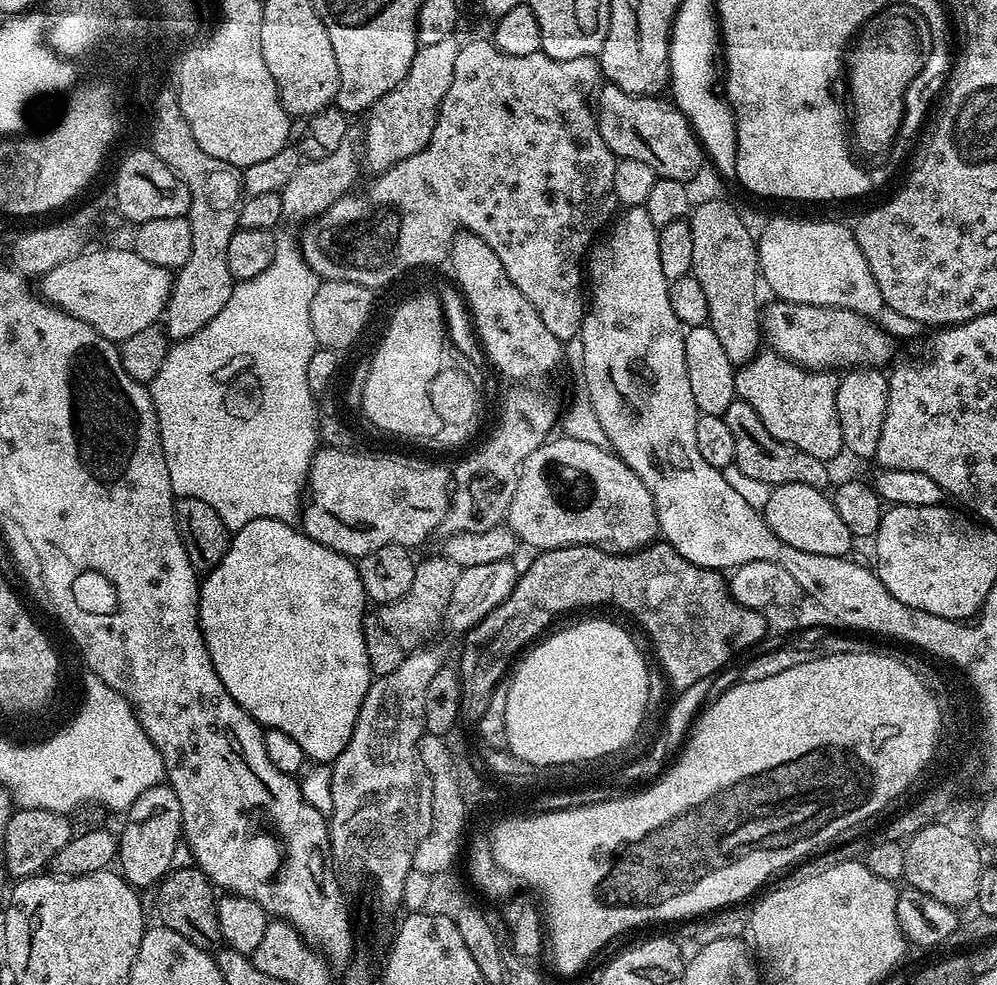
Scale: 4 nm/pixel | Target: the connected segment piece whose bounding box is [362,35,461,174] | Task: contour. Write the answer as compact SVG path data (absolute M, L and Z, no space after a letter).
M453 35L442 42L434 42L434 46L417 47L406 78L402 78L390 94L378 98L378 102L368 109L364 148L362 144L362 160L367 171L369 168L372 174L384 172L406 158L416 157L430 142L430 134L434 134L434 126L438 122L442 98L446 98L446 90L450 90L450 82L454 82L454 62L460 46L461 41Z

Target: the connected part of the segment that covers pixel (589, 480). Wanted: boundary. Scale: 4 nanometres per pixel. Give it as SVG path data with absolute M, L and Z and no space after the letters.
M560 434L538 446L525 465L521 480L514 492L506 517L507 527L521 545L529 544L532 550L565 548L571 544L594 544L613 552L638 552L657 539L660 527L654 510L650 490L642 486L642 478L622 462L613 451L602 450L593 443L582 442Z

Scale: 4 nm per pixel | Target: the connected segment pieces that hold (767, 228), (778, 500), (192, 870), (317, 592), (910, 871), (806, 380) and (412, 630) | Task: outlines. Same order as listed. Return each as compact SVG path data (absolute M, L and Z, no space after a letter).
M778 216L765 224L756 241L761 279L763 283L765 280L777 299L789 304L852 309L869 318L883 313L882 292L858 246L856 233L849 225L820 222L814 227L804 220Z
M777 484L771 489L769 501L762 509L762 515L770 530L782 542L810 554L830 554L848 556L851 553L854 537L846 530L846 522L838 518L838 510L831 499L814 486L801 484Z
M195 866L175 868L160 881L155 889L156 908L160 911L159 923L165 928L174 930L194 942L194 946L205 950L216 950L221 947L220 927L218 926L218 892L202 869Z
M258 518L254 522L246 522L246 526L235 529L228 541L228 553L199 581L200 586L200 632L208 647L214 670L218 678L226 686L230 698L242 706L265 729L282 730L282 734L290 734L298 746L302 746L305 757L312 762L331 762L346 750L346 742L354 734L354 726L358 714L362 710L362 702L372 685L373 674L370 662L366 658L366 642L364 641L364 618L366 615L366 597L362 578L358 574L353 557L343 556L318 542L314 542L299 527L286 520L274 518Z
M944 823L927 824L908 837L904 844L906 866L903 879L907 887L922 890L922 894L930 894L930 898L938 898L938 902L946 902L946 906L960 910L963 904L971 905L978 894L981 845L971 835L968 837Z
M761 350L749 364L736 368L736 394L754 409L754 414L762 418L762 426L778 438L778 442L786 442L790 446L798 446L798 450L812 455L825 462L832 462L839 452L845 451L842 442L842 426L838 422L838 386L840 376L832 370L809 370L799 368L794 362L782 358L777 352Z
M436 554L429 560L421 559L416 565L414 582L410 590L406 590L402 598L379 609L378 615L382 626L386 626L386 630L390 630L394 638L398 638L398 642L405 650L421 647L425 642L431 641L428 639L439 630L440 624L442 628L454 594L454 582L459 578L461 571L457 564L450 562L442 554Z

